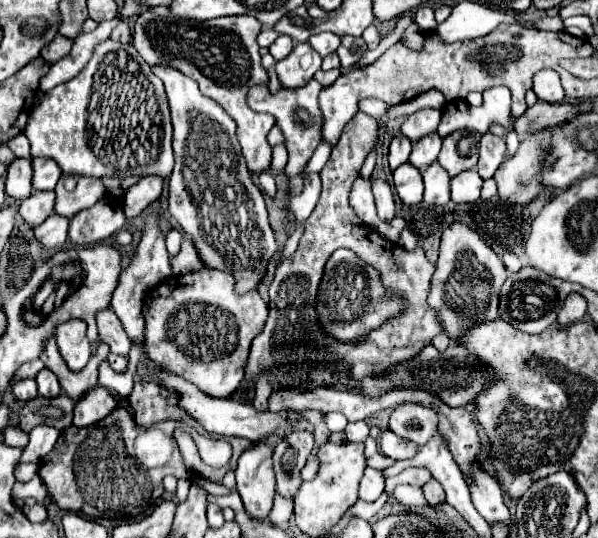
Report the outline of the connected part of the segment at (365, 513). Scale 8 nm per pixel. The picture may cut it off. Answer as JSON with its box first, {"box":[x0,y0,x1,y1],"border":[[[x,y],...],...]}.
{"box":[346,495,386,521],"border":[[[382,495],[380,499],[376,499],[374,503],[366,503],[366,501],[356,501],[348,511],[346,511],[346,517],[362,517],[366,521],[370,521],[380,509],[382,505],[386,503],[386,495]]]}

